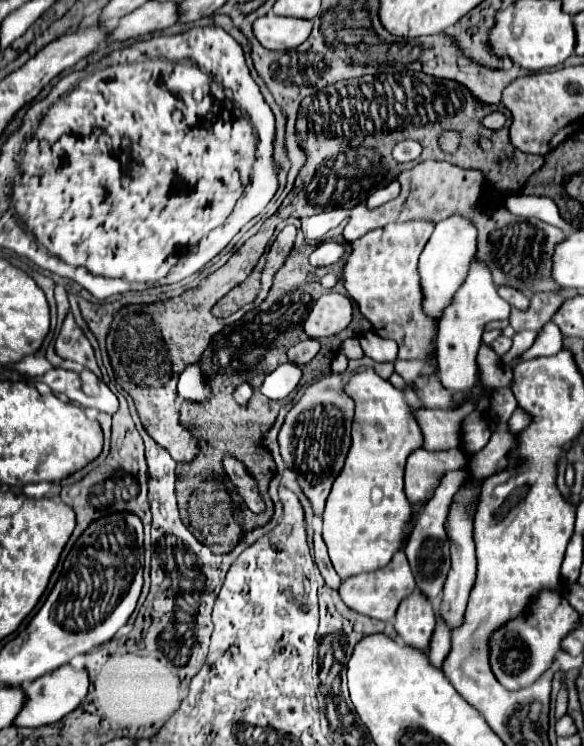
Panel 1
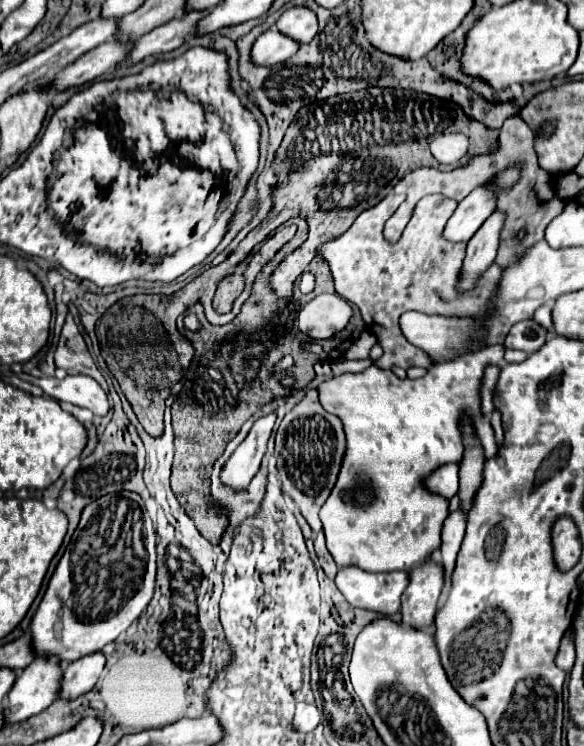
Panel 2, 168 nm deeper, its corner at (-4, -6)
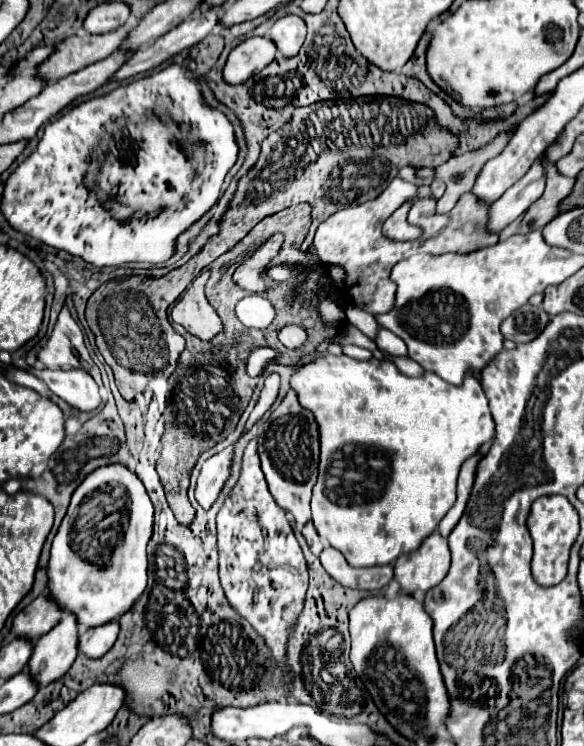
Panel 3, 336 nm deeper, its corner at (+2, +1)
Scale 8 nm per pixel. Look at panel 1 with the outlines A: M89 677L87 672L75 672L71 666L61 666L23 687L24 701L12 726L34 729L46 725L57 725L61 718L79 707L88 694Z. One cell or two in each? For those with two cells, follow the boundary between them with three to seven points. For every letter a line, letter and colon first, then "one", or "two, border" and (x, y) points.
A: one

